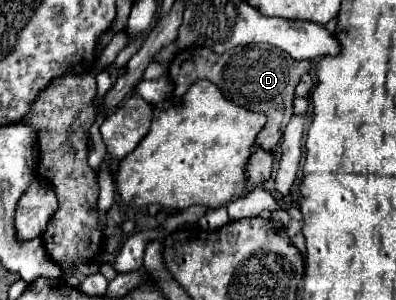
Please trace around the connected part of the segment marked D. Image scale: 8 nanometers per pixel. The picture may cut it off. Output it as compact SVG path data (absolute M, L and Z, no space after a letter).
M246 45L226 51L224 55L214 55L214 51L204 47L184 49L170 63L170 79L174 81L174 95L182 97L190 85L198 79L212 81L226 99L254 113L266 115L266 125L256 137L256 145L274 153L278 147L282 133L292 117L292 101L294 89L304 73L308 73L310 61L296 61L288 53L272 47L272 45Z

